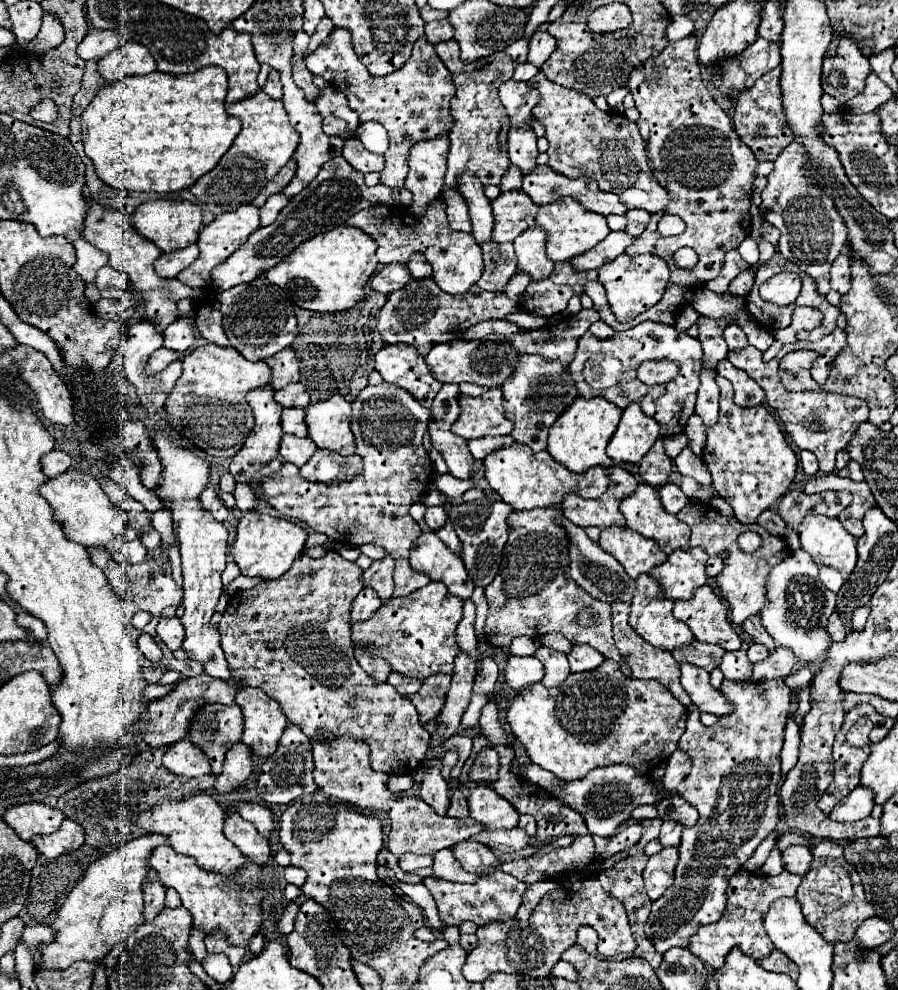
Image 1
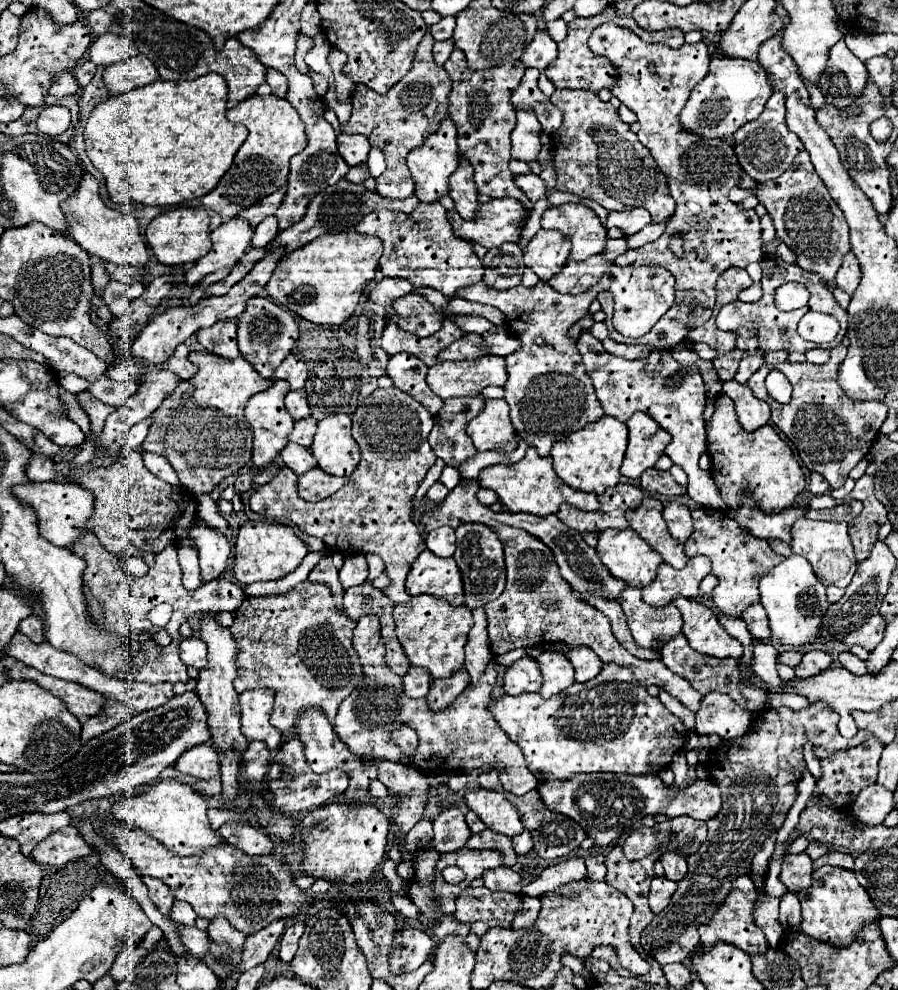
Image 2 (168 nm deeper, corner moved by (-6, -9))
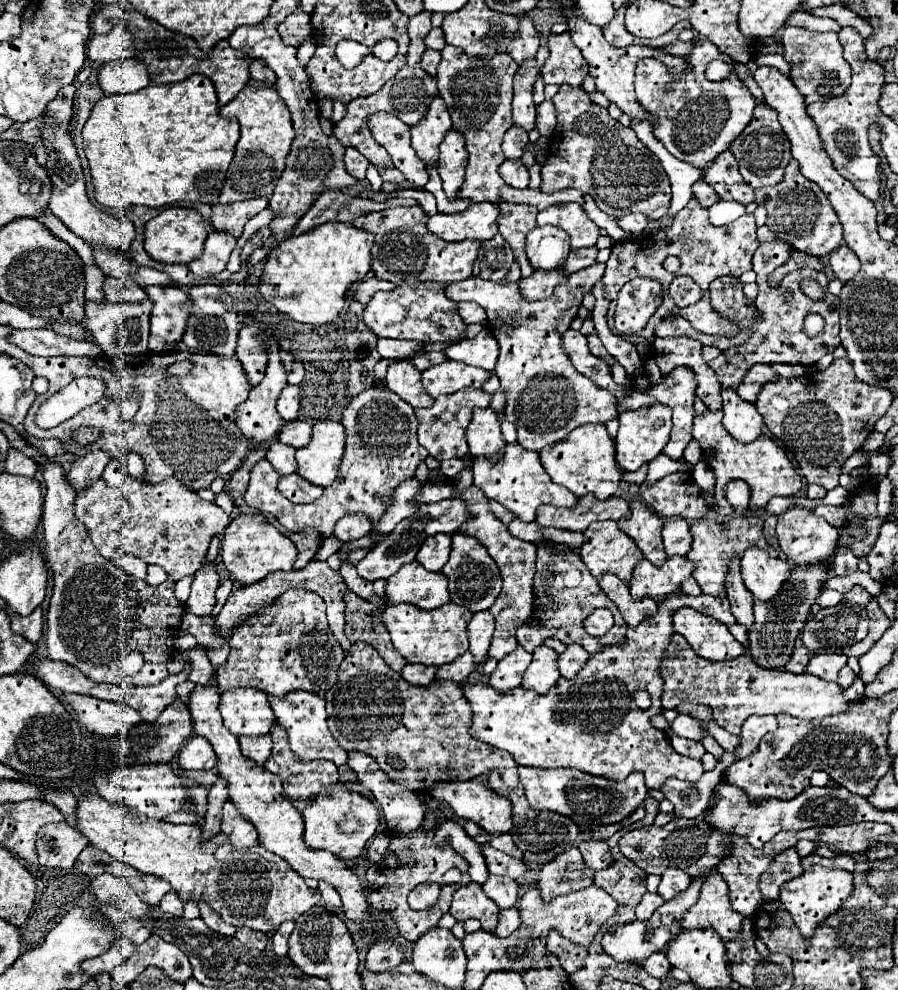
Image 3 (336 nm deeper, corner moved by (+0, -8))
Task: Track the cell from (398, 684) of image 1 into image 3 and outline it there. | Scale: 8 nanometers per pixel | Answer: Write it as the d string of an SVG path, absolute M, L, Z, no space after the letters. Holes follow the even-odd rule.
M406 664L402 670L402 676L410 684L430 684L434 680L436 668L432 666L422 666L422 664Z

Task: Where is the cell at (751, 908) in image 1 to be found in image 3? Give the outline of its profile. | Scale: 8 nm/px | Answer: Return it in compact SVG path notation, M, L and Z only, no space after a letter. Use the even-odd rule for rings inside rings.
M718 870L706 876L698 902L682 916L682 928L714 928L724 942L740 934L742 916L732 910L726 880Z

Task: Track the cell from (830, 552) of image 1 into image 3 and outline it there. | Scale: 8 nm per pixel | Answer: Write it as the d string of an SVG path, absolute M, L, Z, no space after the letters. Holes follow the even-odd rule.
M788 508L786 512L782 512L778 516L778 524L776 524L776 534L778 534L778 542L782 552L788 556L788 560L792 560L794 564L802 564L802 562L824 562L830 560L834 556L834 548L838 544L838 528L830 526L826 520L822 520L820 516L814 516L812 510L808 508Z

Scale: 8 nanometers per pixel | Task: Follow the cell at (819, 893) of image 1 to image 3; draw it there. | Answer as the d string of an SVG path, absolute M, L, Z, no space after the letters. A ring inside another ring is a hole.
M810 866L804 868L802 876L786 882L780 890L780 902L784 904L784 908L792 914L794 924L798 926L798 930L802 932L802 936L810 938L816 930L816 926L830 916L832 912L836 912L842 902L852 894L852 874L846 870L836 870L836 868L824 868L824 866Z

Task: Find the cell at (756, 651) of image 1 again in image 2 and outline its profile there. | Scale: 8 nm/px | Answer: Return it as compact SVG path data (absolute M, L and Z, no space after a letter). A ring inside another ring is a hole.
M790 649L790 651L784 651L784 653L778 653L778 661L784 663L784 665L790 665L790 667L796 667L800 657L802 657L802 653L798 649Z

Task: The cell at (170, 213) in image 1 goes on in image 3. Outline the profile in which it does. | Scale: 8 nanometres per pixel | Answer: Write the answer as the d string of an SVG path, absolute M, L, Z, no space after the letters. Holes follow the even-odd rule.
M168 208L154 216L146 224L146 238L144 238L144 248L154 258L156 262L164 264L188 264L194 258L200 256L204 248L204 240L208 238L206 232L206 220L202 218L200 212L190 210L190 208Z

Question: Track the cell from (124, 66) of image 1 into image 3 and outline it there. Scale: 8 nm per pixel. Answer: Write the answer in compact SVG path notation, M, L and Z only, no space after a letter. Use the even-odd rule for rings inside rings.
M126 58L104 64L98 72L98 84L106 94L130 94L146 88L150 76L144 62Z

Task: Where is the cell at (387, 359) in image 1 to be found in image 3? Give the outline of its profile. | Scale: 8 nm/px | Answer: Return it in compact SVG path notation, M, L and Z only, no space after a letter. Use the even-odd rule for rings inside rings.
M408 360L392 362L386 374L386 388L396 392L412 408L428 408L434 404L434 398L426 394L420 382L420 372Z

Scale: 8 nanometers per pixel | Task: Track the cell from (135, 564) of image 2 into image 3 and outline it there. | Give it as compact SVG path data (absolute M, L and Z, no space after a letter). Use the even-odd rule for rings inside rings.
M124 554L122 558L114 560L114 564L116 564L118 568L122 568L124 572L136 576L136 578L142 578L142 580L146 578L146 564L144 564L140 558L132 556L132 554Z

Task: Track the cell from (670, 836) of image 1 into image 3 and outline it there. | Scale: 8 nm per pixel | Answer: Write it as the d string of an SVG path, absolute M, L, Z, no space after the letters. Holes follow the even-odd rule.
M668 868L662 876L662 882L658 886L658 894L664 898L664 900L672 900L676 894L684 892L686 888L690 886L690 878L684 870L678 870L678 868Z

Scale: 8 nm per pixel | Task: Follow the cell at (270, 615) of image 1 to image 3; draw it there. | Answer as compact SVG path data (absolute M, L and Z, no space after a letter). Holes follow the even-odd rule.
M286 590L276 604L262 608L260 614L252 616L236 628L230 638L230 656L224 666L218 668L218 690L226 692L230 688L258 688L266 694L286 696L292 690L308 690L312 694L324 696L332 688L338 676L338 666L344 660L344 652L336 642L334 634L326 628L326 604L320 596L306 590Z

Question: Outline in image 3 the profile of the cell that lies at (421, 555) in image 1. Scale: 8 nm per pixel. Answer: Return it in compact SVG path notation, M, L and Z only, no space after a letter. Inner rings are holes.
M414 560L386 580L386 600L390 604L414 604L420 610L434 610L450 602L448 580L440 572L428 572Z

